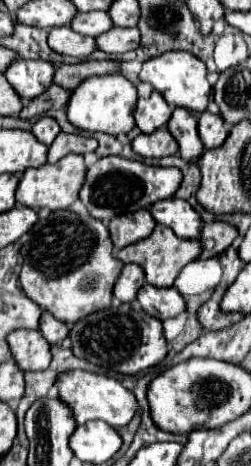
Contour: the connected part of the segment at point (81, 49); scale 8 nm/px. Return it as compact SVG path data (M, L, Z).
M69 26L51 28L47 42L49 42L49 48L55 50L57 54L67 54L67 56L75 56L75 58L87 58L93 50L97 50L95 38L81 36L81 34L73 32Z

